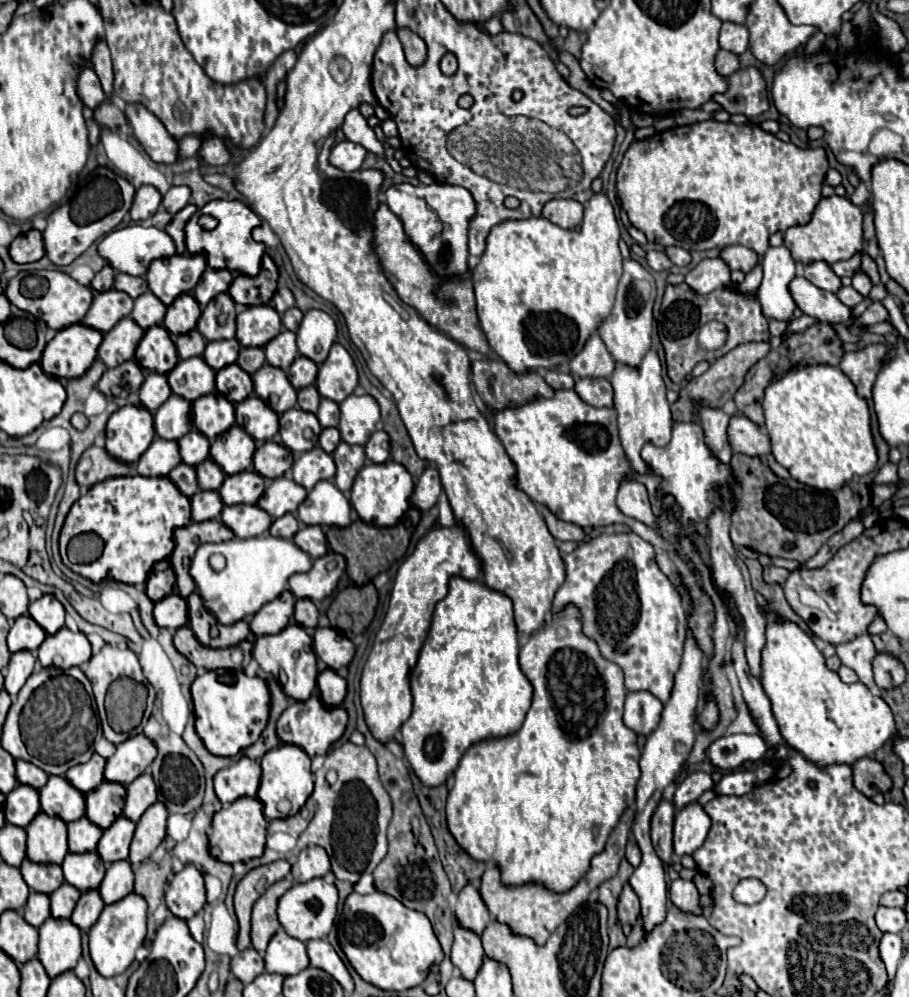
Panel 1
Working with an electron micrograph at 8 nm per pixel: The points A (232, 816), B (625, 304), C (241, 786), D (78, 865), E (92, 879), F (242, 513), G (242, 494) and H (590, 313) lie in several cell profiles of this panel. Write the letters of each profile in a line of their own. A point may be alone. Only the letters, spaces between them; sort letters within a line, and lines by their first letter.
A
B
C
D E
F
G
H

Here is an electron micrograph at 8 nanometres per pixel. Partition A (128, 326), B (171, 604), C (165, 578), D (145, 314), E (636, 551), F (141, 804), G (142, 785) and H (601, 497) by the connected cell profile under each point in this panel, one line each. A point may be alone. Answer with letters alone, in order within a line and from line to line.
A
B
C
D
E
F G
H

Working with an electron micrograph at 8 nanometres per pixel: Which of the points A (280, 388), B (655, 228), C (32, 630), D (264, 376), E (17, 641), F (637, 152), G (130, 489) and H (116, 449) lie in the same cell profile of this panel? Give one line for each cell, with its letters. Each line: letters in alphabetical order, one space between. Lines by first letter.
A D
B F
C E
G
H

